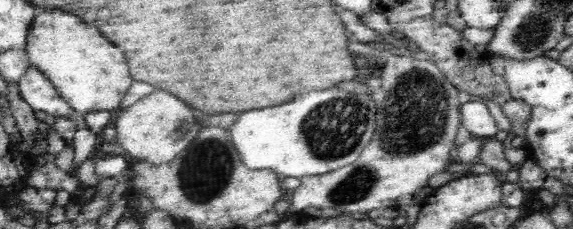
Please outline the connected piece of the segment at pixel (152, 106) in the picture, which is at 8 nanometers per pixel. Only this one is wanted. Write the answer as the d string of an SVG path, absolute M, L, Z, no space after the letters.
M163 90L151 92L149 96L141 98L135 104L119 110L121 112L114 113L111 123L115 122L118 143L132 162L145 160L151 164L171 162L205 127L205 124L199 124L197 121L197 114L201 112L197 112L177 96Z

